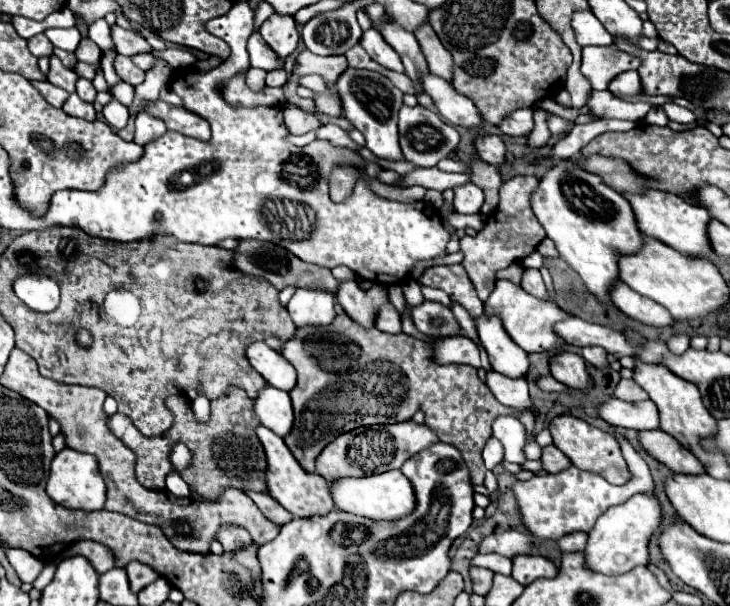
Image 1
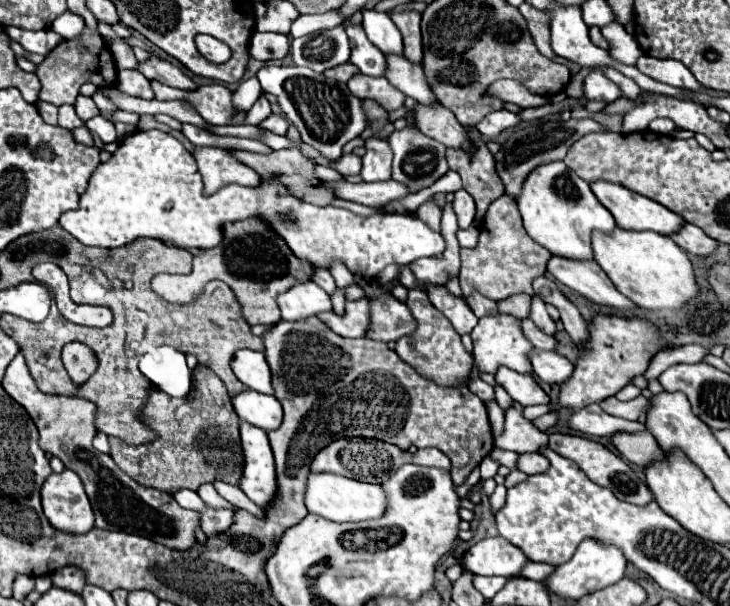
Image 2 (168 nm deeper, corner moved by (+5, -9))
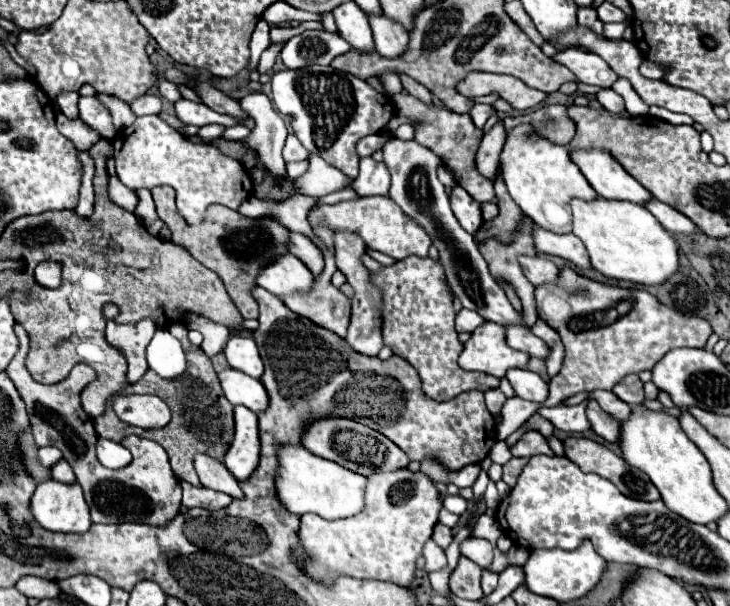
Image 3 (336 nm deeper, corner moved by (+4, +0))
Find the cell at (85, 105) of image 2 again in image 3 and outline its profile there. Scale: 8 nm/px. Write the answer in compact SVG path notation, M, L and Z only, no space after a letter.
M79 98L79 112L81 112L81 120L99 134L99 138L107 138L113 140L117 130L113 128L113 120L111 120L111 112L107 110L107 106L97 98Z

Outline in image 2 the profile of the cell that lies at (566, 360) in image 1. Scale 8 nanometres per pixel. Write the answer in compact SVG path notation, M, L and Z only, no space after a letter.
M534 349L530 353L530 361L532 361L534 373L546 383L558 383L560 385L562 381L570 379L570 373L574 373L574 365L566 357L554 353L554 351Z

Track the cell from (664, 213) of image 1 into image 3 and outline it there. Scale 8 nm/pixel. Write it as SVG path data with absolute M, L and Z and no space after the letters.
M569 148L569 156L601 198L629 200L635 204L643 204L651 198L649 190L645 190L631 174L627 174L627 170L607 150Z

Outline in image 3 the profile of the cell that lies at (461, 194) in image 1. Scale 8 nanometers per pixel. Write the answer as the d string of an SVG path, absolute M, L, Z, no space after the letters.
M461 186L453 188L453 192L449 194L449 200L451 200L451 208L459 224L463 226L463 230L467 230L469 234L475 234L483 224L481 204L475 202L475 198L471 198Z

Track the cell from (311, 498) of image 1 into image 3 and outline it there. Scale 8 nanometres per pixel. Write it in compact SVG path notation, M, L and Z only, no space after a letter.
M235 406L235 436L223 464L237 480L247 480L259 464L257 416L245 406Z

